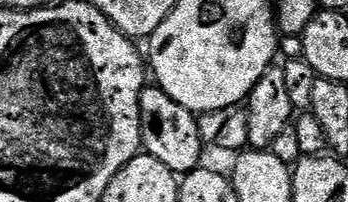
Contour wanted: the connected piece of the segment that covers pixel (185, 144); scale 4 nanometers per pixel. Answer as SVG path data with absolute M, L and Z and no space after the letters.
M156 84L146 85L139 100L141 113L141 144L144 153L150 154L159 164L167 164L171 172L184 176L198 169L201 162L201 130L197 127L198 115L192 110L183 108L167 92L163 92Z

